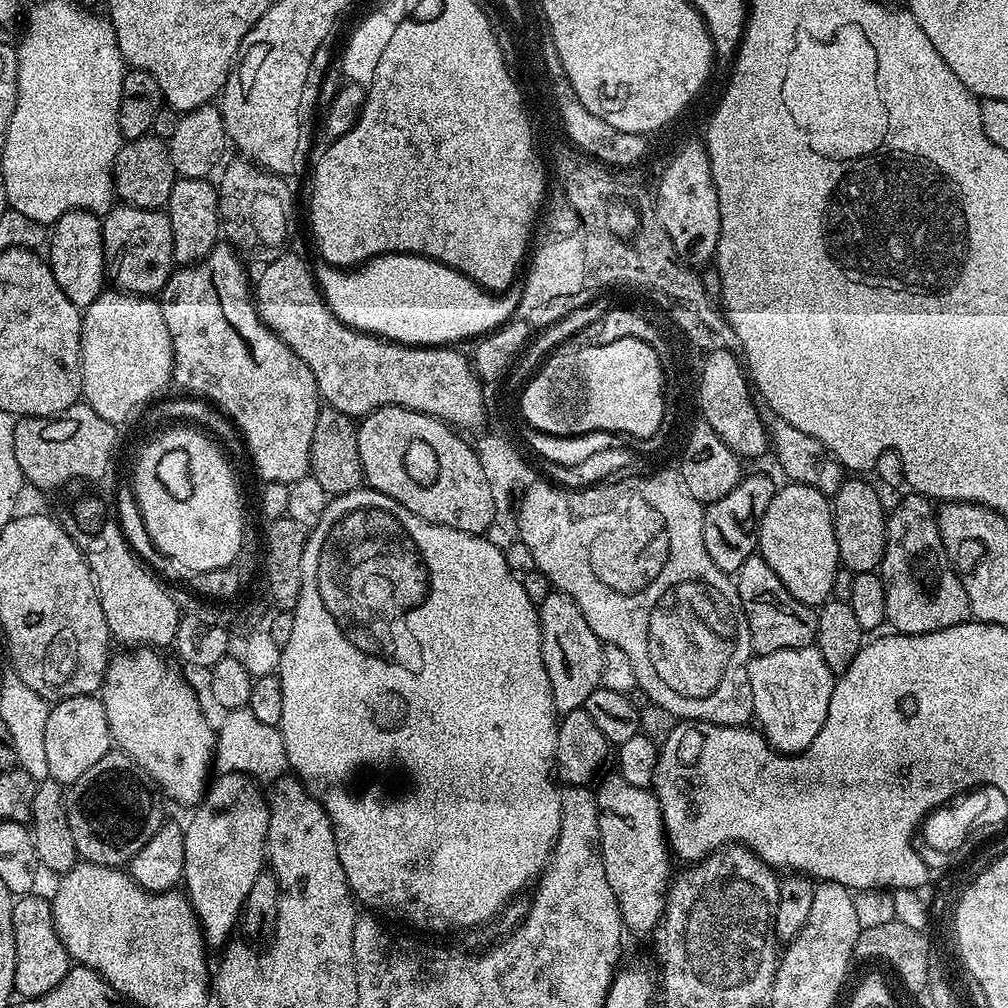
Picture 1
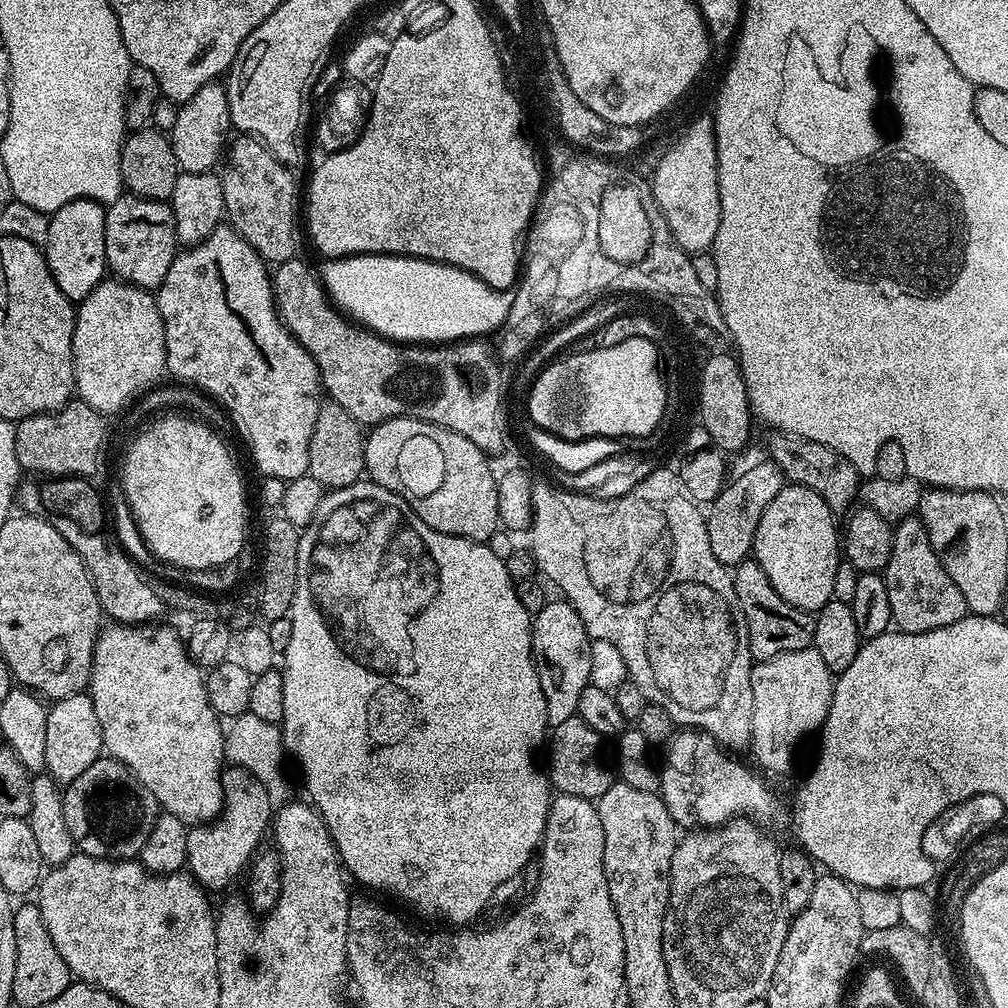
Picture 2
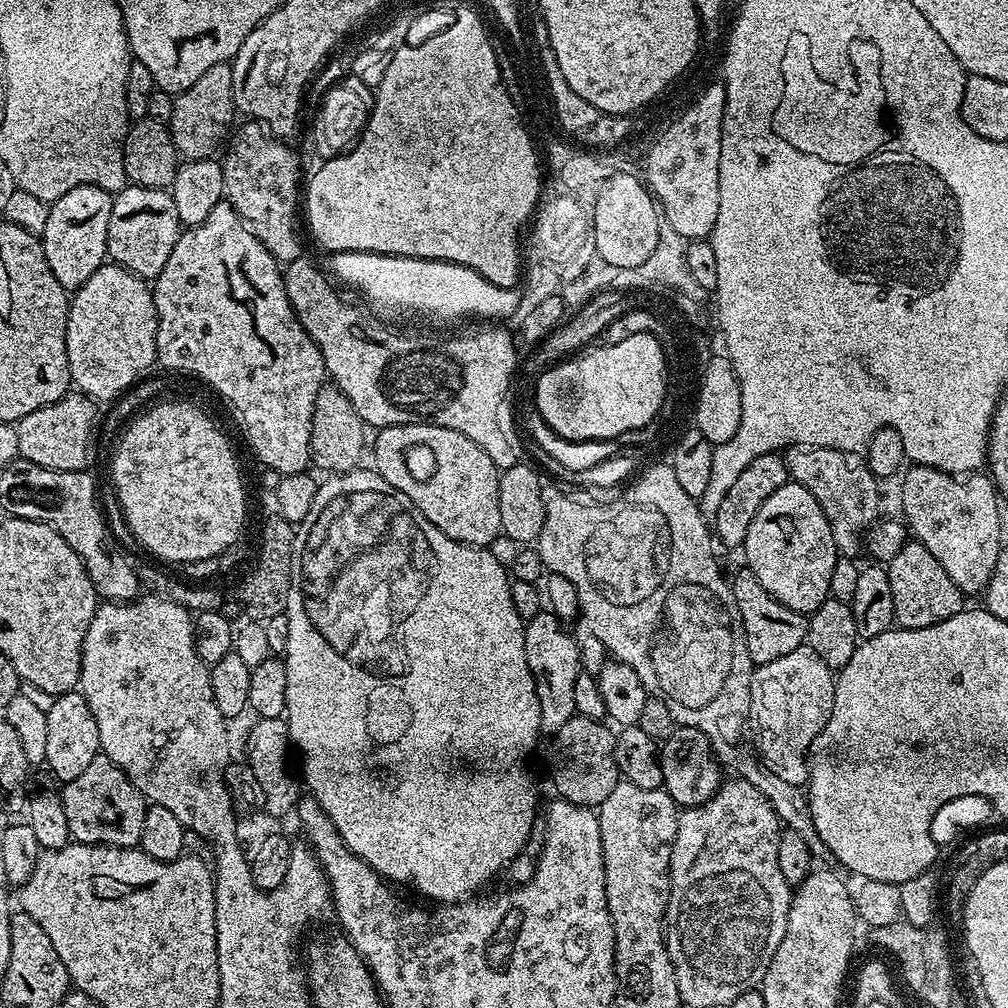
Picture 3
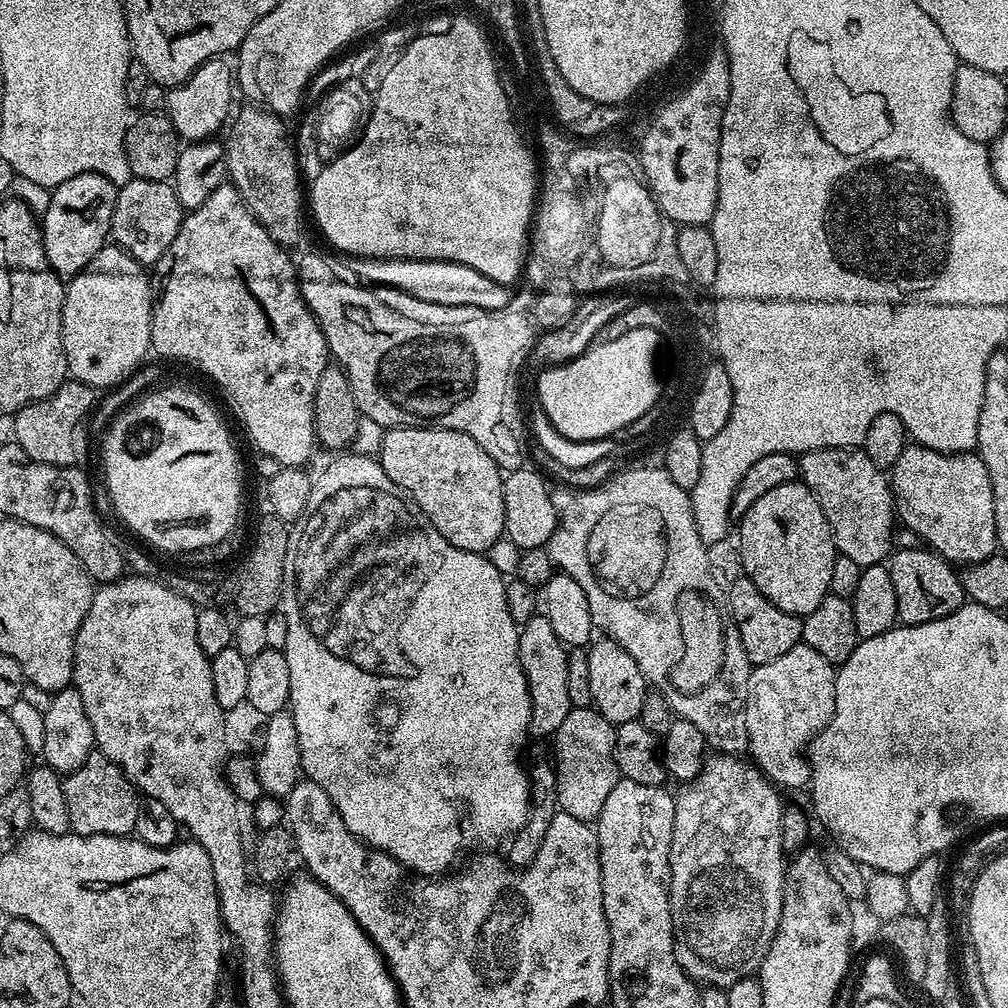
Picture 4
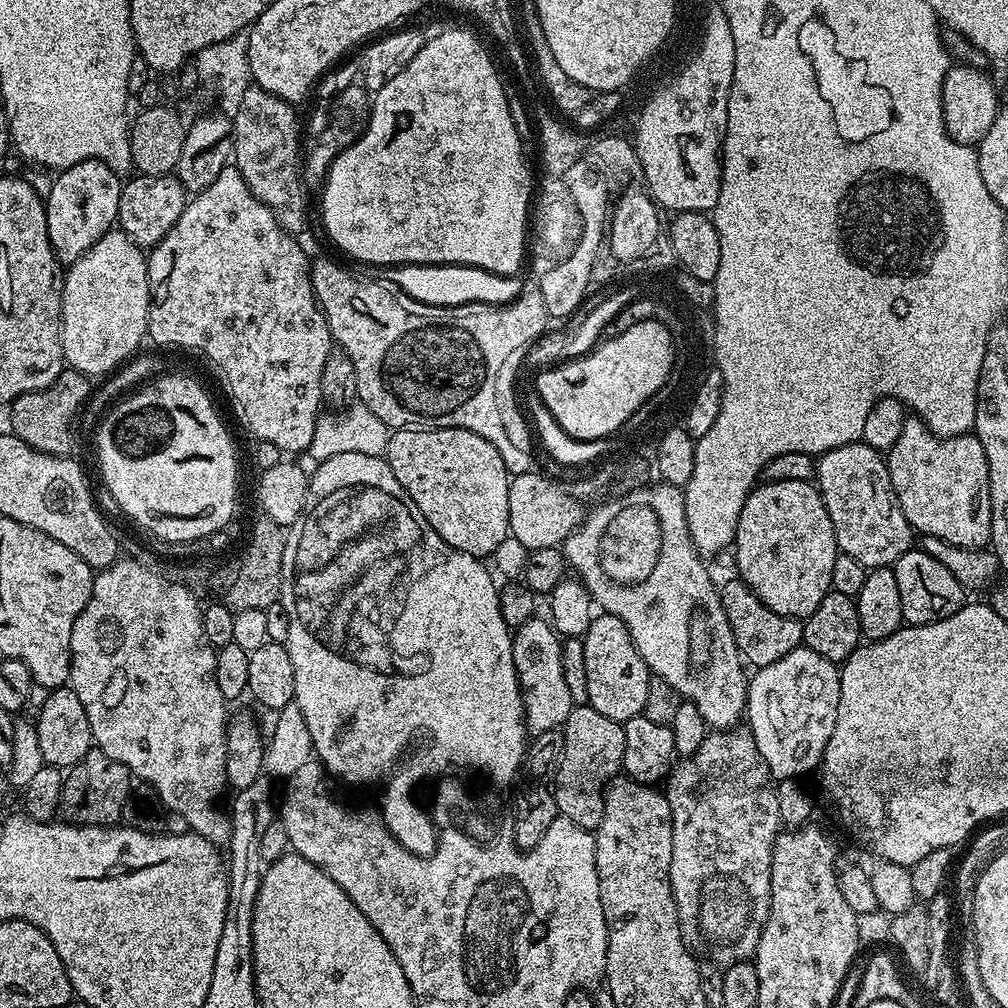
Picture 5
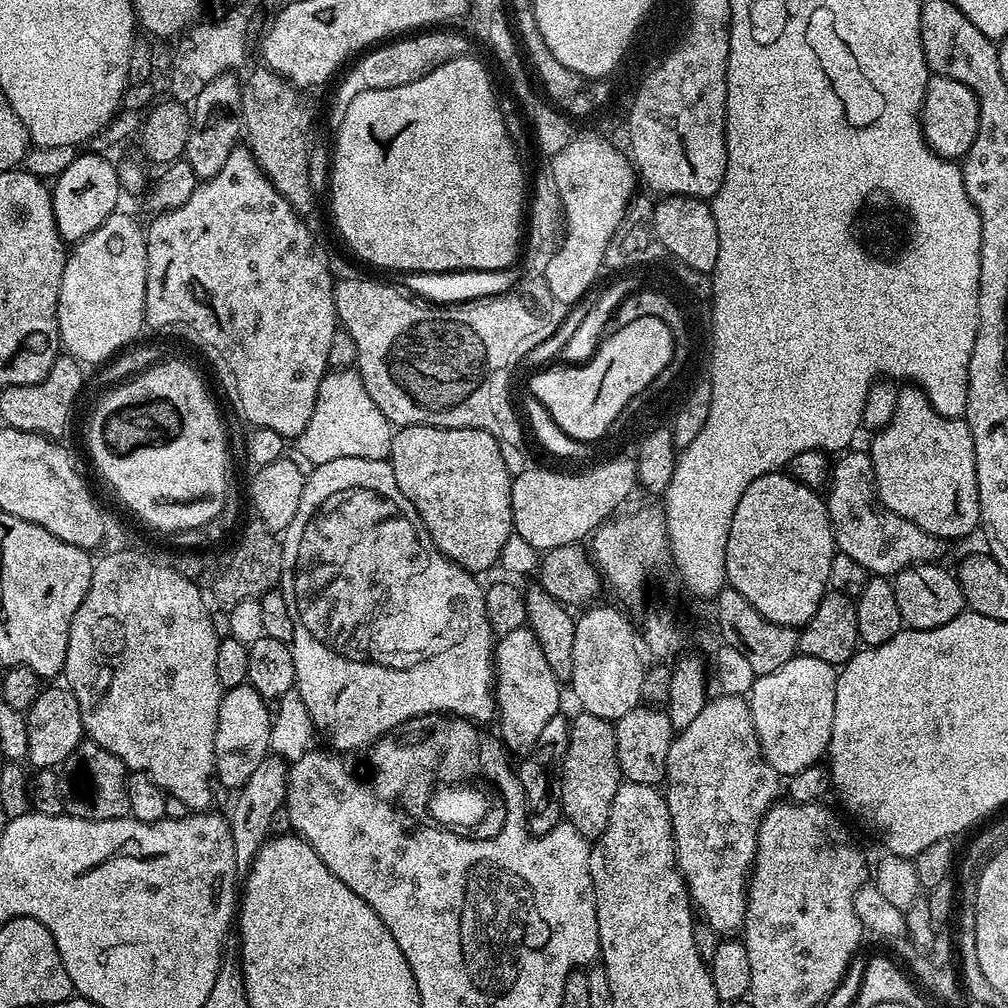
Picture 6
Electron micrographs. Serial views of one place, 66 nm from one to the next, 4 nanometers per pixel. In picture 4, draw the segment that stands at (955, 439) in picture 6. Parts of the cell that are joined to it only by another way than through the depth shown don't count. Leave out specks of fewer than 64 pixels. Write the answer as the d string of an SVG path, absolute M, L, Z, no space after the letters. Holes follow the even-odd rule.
M912 442L898 454L890 483L899 523L918 534L937 556L956 566L969 566L982 563L997 551L994 490L979 455L935 452Z

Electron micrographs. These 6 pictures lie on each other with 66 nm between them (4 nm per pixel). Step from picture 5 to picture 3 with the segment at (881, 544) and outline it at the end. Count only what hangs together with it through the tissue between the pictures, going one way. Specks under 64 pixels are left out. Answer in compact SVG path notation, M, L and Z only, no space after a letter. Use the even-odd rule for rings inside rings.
M804 445L787 449L784 457L789 477L795 483L806 486L822 506L830 522L837 551L843 556L857 557L864 546L865 532L877 523L880 516L880 482L870 471L865 457L852 451Z

